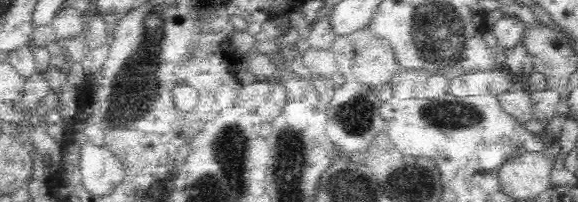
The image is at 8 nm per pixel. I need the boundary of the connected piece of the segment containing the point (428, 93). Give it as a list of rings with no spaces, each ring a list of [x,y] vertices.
[[[426,69],[402,70],[391,80],[394,98],[398,100],[440,100],[442,94],[450,94],[449,78]]]

